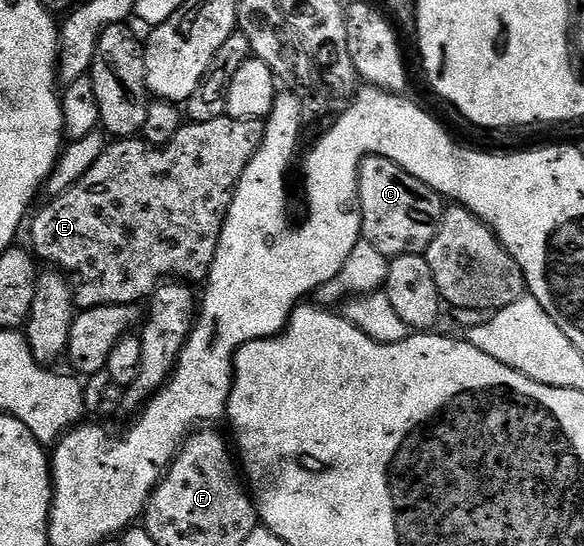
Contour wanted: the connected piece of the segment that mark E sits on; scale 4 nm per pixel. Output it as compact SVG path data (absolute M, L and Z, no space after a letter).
M224 114L216 121L187 122L176 133L176 137L172 137L170 142L161 145L148 143L141 137L114 139L107 142L105 149L100 153L100 157L96 157L96 165L92 165L92 169L88 169L88 173L84 173L84 177L80 177L80 181L76 181L76 185L72 185L64 193L53 196L49 200L50 204L47 207L40 208L41 206L39 206L33 212L33 215L35 214L34 220L32 220L32 215L28 223L31 243L29 243L29 246L32 248L33 254L43 264L46 262L46 265L57 269L61 274L65 275L74 294L74 306L78 309L102 307L106 303L141 304L141 299L142 302L149 300L155 289L163 281L169 280L171 277L178 281L185 281L190 285L198 285L198 282L201 284L203 281L209 280L210 266L216 257L220 233L224 229L226 214L234 200L234 191L238 187L238 182L244 173L244 169L248 169L252 157L260 149L265 132L266 124L261 119L233 119L230 115Z

